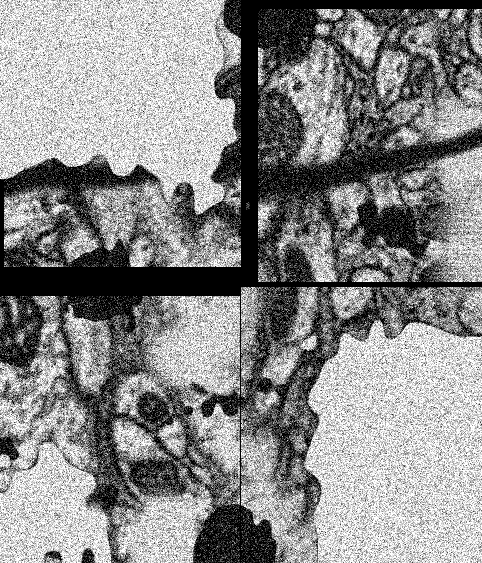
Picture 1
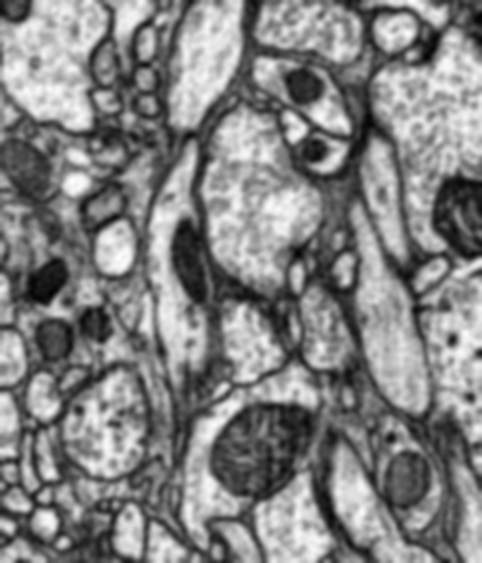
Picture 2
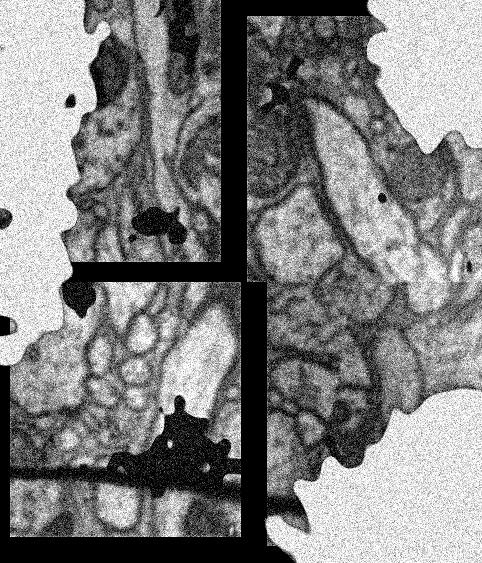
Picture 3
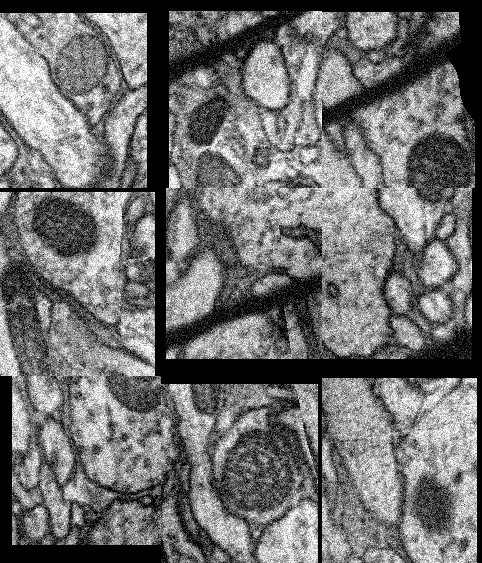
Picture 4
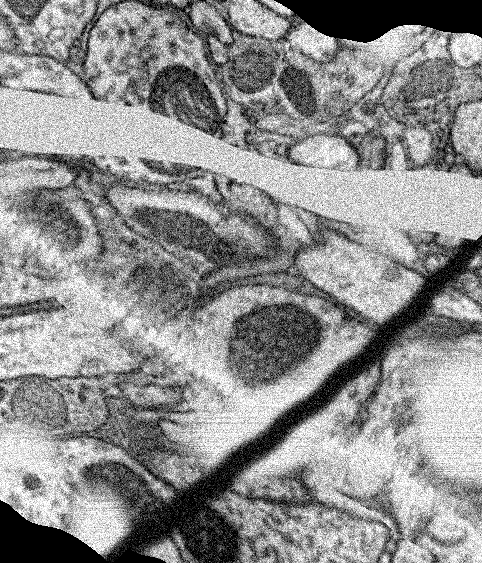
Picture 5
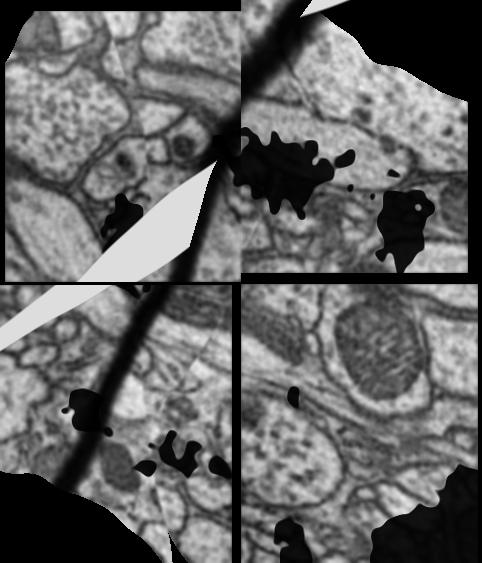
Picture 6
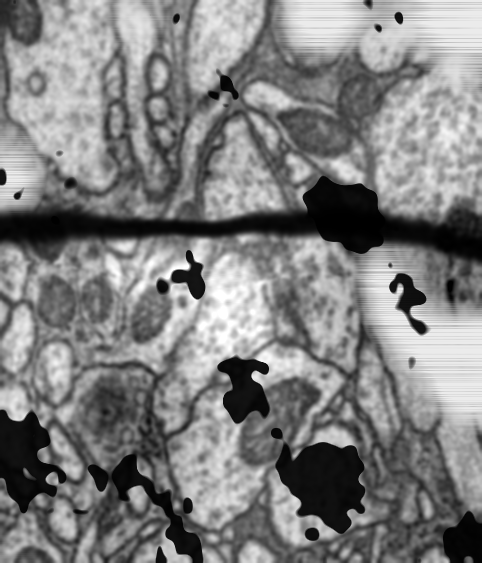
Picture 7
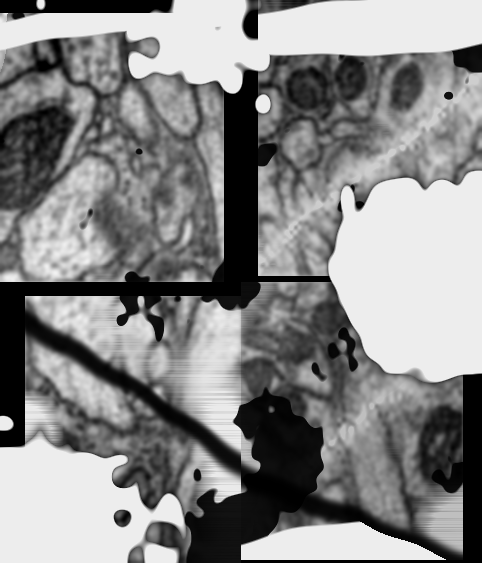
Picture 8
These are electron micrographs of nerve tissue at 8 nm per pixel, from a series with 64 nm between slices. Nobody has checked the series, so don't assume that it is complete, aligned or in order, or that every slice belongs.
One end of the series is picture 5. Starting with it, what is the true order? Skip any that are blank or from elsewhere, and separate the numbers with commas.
5, 4, 3, 6, 2, 1, 8, 7

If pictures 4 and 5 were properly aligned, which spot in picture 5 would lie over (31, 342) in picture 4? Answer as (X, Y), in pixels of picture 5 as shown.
(170, 231)

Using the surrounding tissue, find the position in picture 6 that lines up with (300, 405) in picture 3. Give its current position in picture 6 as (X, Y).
(133, 186)

